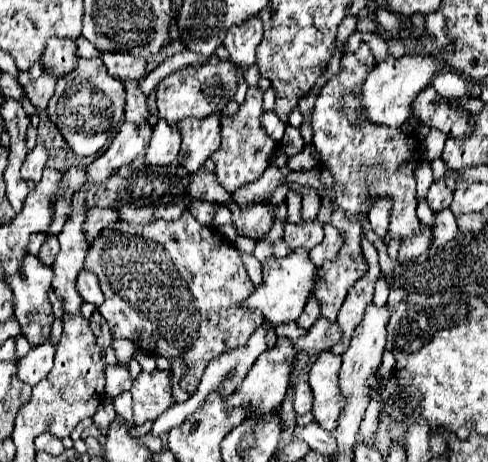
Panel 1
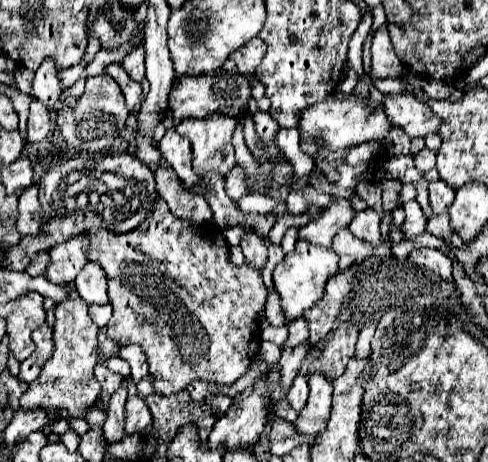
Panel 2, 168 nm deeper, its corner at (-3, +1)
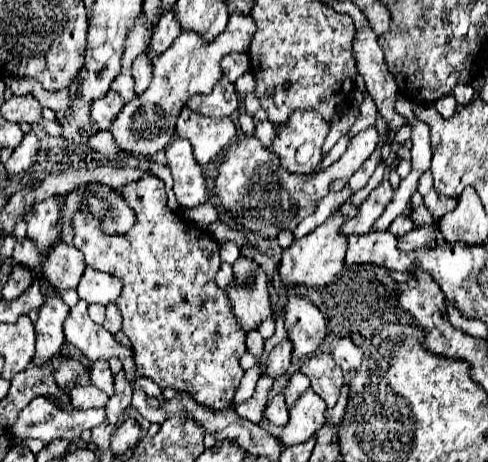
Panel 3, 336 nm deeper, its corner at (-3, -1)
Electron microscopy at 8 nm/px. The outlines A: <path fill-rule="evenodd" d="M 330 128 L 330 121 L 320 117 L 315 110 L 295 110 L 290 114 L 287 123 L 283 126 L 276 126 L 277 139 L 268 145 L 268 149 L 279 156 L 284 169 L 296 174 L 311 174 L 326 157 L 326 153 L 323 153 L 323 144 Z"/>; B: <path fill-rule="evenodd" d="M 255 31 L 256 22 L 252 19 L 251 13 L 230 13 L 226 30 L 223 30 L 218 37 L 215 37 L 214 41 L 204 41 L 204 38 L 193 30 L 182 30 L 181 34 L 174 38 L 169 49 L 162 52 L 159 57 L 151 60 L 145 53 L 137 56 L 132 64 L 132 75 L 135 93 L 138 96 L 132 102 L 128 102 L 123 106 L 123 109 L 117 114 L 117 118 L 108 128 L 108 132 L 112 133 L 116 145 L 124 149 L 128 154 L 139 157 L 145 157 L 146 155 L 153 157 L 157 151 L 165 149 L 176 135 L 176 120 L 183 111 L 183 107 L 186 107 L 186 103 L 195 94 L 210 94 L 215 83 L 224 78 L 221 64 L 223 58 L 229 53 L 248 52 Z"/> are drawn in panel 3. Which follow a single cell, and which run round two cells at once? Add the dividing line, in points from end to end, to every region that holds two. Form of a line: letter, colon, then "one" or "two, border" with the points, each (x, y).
A: one
B: two, border (152, 60), (150, 83), (138, 95)

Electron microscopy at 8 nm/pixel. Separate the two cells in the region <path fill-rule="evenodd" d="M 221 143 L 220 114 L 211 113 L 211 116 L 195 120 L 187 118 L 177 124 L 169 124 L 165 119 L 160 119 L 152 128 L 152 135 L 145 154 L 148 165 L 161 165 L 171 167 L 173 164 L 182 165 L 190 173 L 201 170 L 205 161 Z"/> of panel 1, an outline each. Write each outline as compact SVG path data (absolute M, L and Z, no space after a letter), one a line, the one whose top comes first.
M211 113L211 116L200 120L187 118L177 125L181 134L177 164L190 173L201 170L221 143L220 114Z
M160 119L152 128L152 135L145 154L148 165L171 167L177 164L181 134L177 124Z

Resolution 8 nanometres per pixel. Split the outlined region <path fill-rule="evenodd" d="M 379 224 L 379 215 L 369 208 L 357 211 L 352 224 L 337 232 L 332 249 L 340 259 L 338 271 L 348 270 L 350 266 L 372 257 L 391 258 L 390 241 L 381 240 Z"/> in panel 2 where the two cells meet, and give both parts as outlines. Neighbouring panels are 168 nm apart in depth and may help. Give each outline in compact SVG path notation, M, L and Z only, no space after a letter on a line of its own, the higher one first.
M369 208L364 211L357 211L348 230L350 230L356 238L364 240L376 247L379 246L381 241L379 224L379 215L373 209Z
M348 227L342 228L337 232L332 243L337 256L339 256L338 271L348 270L350 266L364 262L364 260L378 257L383 259L391 258L391 244L389 240L382 239L379 246L369 244L353 235Z

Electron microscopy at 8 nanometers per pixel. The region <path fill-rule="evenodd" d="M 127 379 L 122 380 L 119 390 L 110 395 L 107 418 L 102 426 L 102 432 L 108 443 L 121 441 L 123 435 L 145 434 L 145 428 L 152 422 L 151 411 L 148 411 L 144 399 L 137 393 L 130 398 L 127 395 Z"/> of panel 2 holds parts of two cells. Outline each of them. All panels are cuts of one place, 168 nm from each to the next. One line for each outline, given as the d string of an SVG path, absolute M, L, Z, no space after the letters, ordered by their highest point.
M127 379L122 380L119 390L110 395L107 418L102 426L102 432L108 443L121 441L124 435L125 405L128 399Z
M138 396L128 397L125 405L124 435L145 434L145 428L152 422L151 411L148 411L144 399Z

